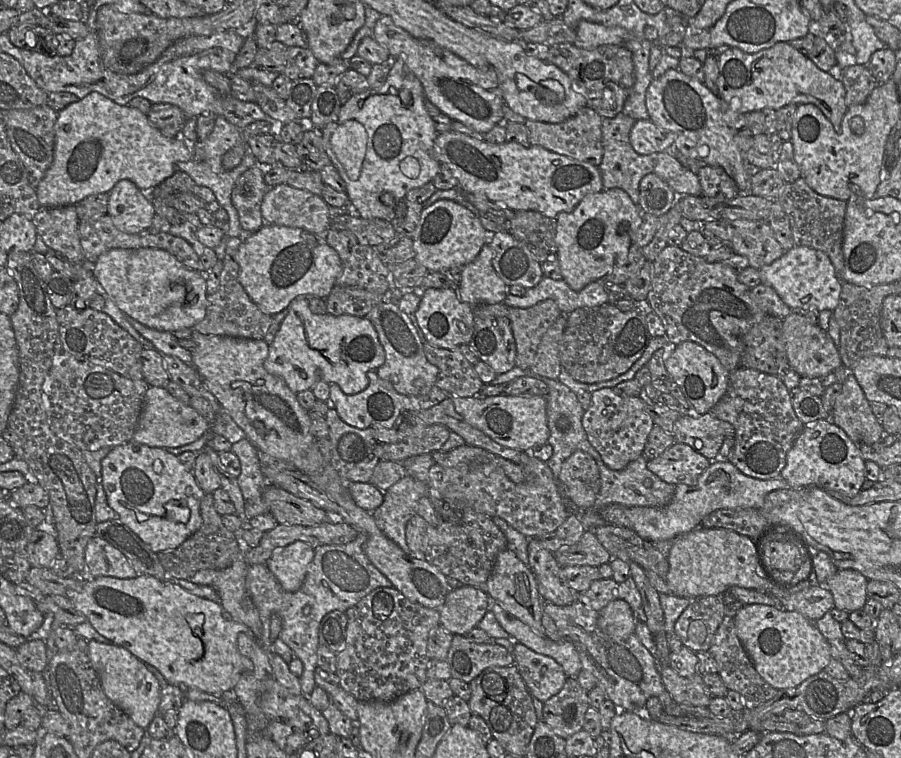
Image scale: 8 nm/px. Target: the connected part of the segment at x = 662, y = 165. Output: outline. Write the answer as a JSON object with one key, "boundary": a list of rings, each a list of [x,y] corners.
{"boundary":[[[667,152],[657,154],[654,173],[679,196],[700,196],[702,188],[697,174],[684,167],[679,160]]]}

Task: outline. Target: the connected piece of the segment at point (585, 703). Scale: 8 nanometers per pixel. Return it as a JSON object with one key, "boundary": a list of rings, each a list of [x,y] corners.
{"boundary":[[[568,677],[563,688],[543,704],[542,721],[557,736],[567,739],[583,729],[590,704],[587,692],[575,677]]]}

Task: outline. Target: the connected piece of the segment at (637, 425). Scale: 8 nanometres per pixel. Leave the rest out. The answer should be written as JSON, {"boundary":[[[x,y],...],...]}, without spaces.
{"boundary":[[[602,388],[592,392],[592,402],[583,414],[582,425],[589,442],[607,467],[621,470],[643,454],[655,424],[646,409],[643,396],[622,396],[613,388]]]}

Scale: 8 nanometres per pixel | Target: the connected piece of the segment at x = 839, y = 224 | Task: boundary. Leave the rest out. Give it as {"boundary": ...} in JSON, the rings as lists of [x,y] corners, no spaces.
{"boundary":[[[800,177],[792,183],[786,183],[781,195],[774,202],[778,202],[782,206],[789,219],[794,244],[825,252],[829,256],[837,276],[842,279],[844,272],[843,229],[847,201],[816,193]]]}

